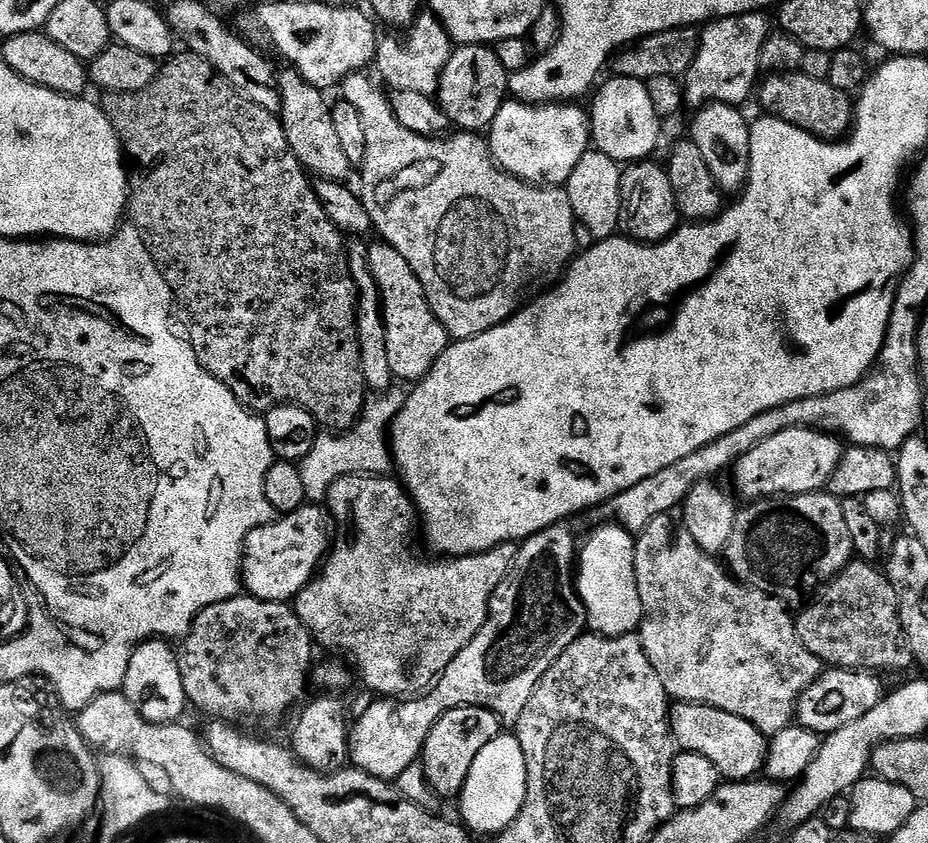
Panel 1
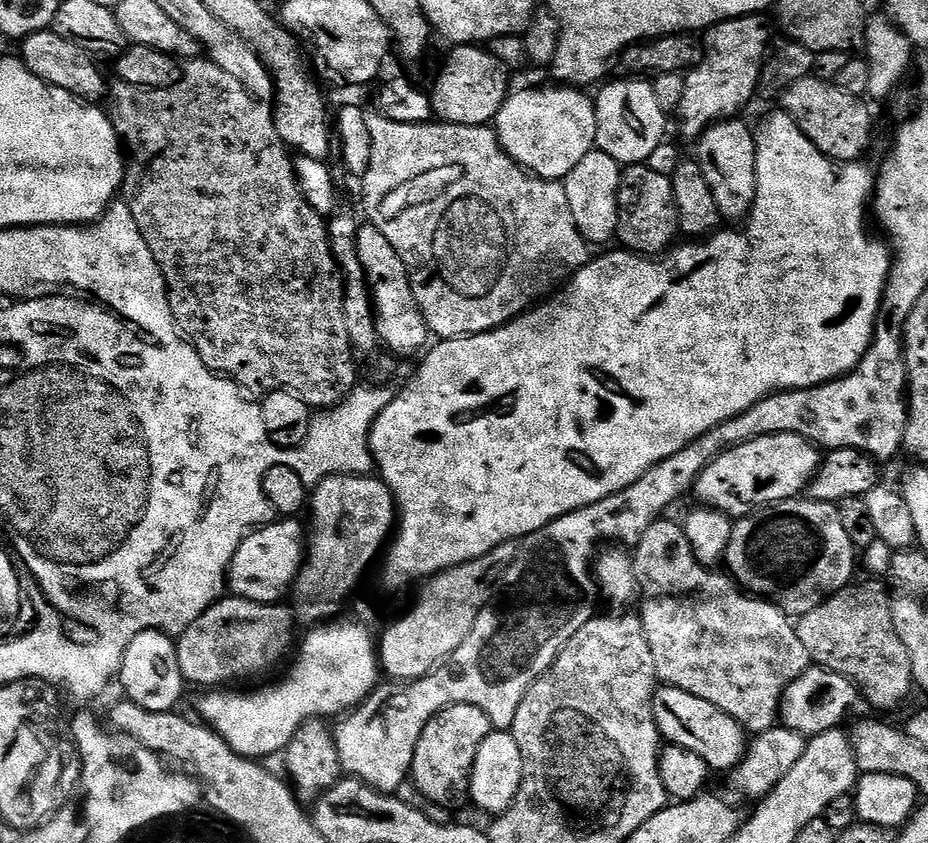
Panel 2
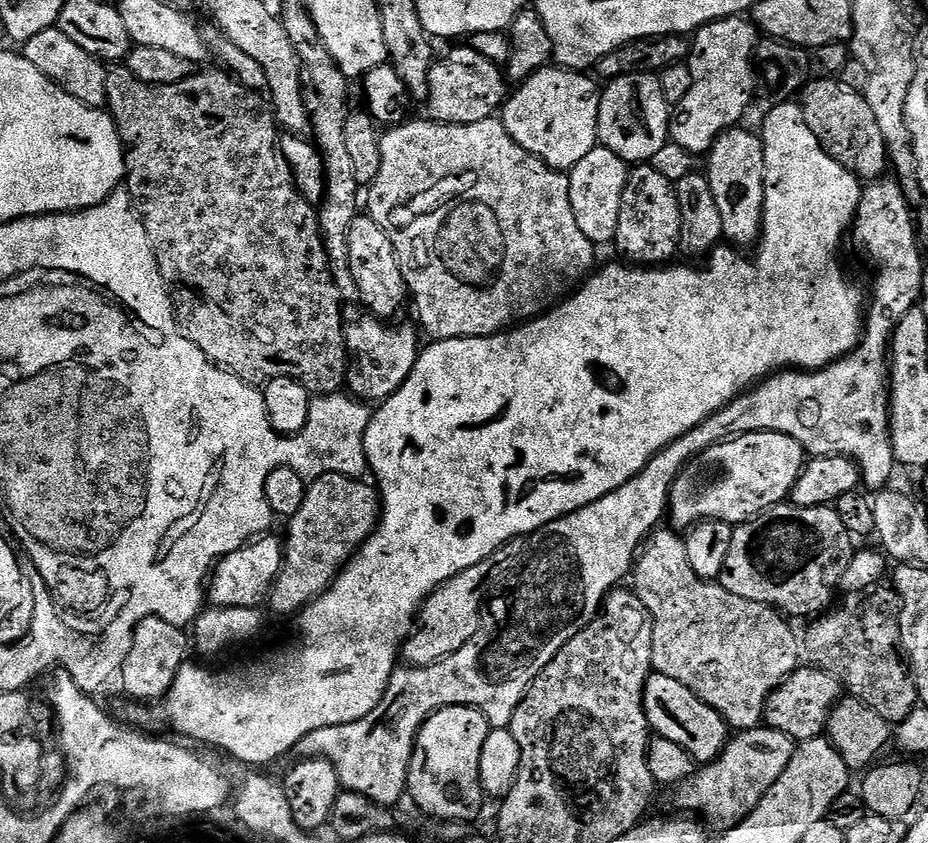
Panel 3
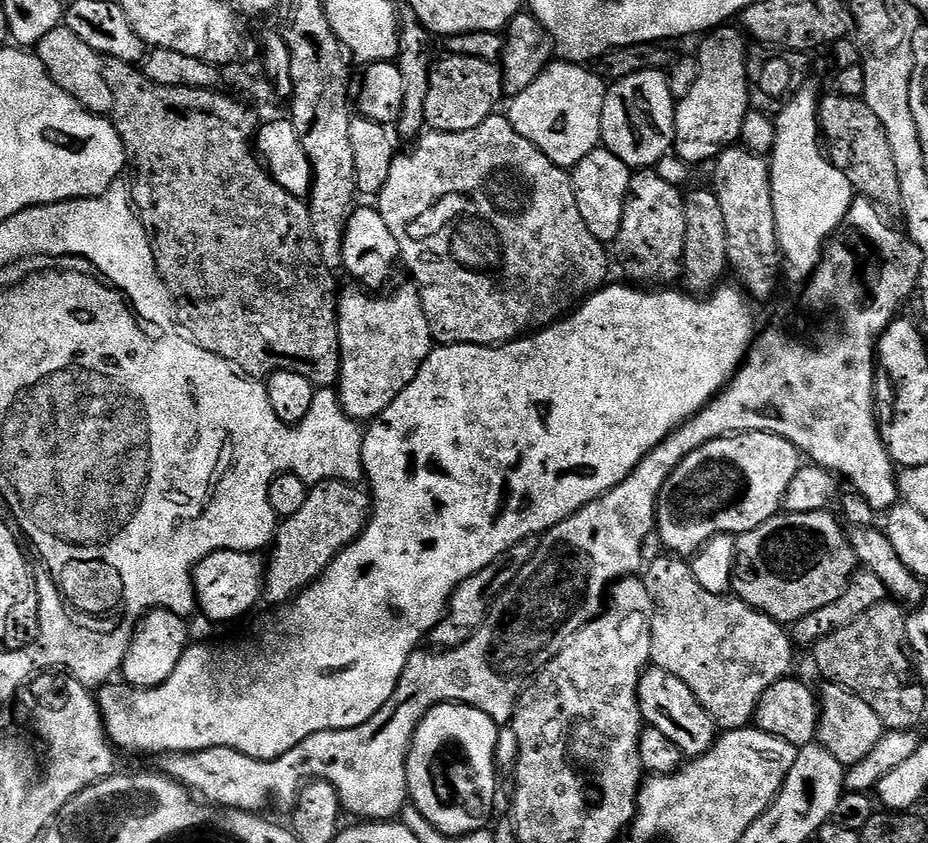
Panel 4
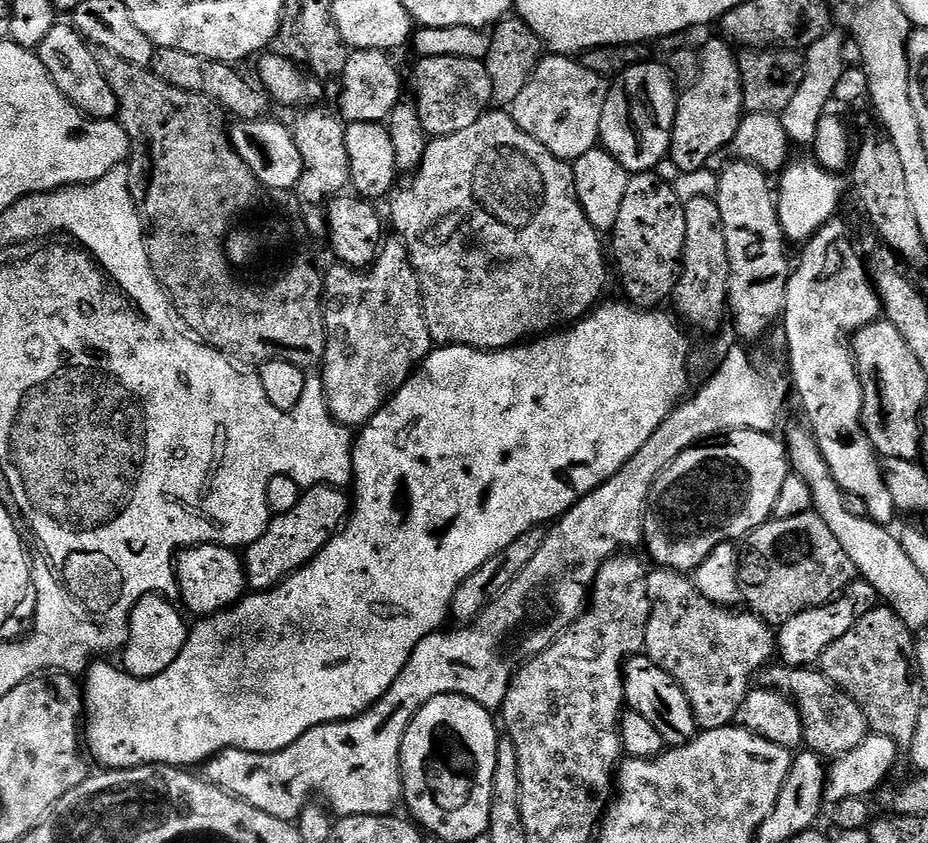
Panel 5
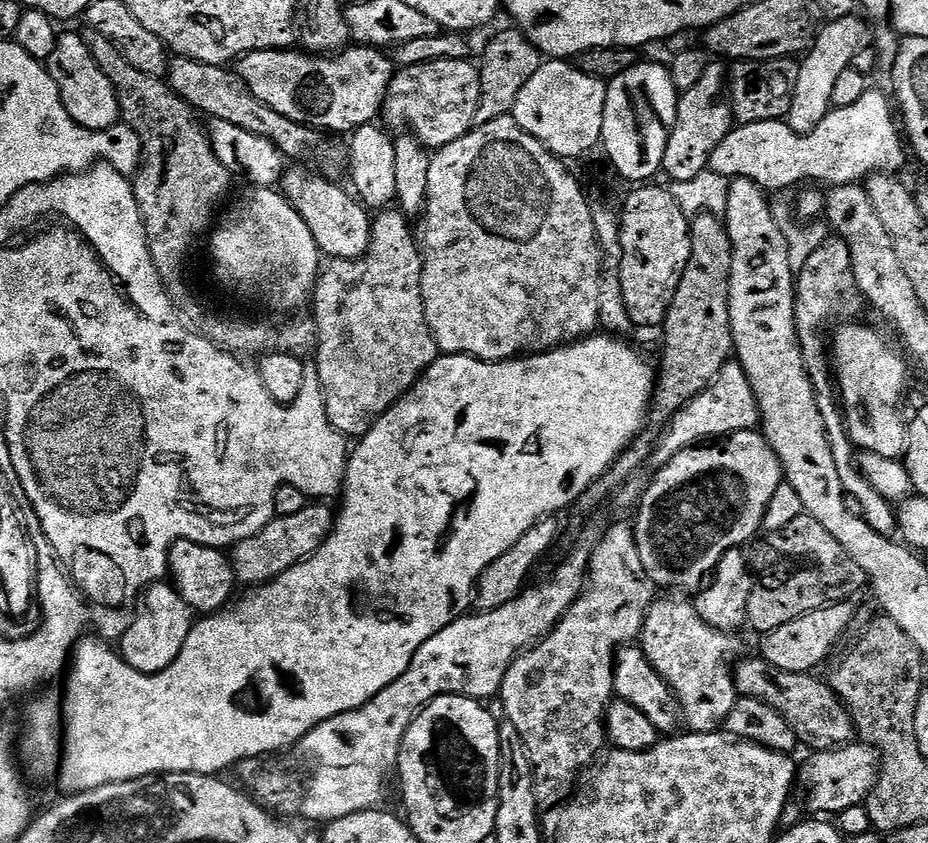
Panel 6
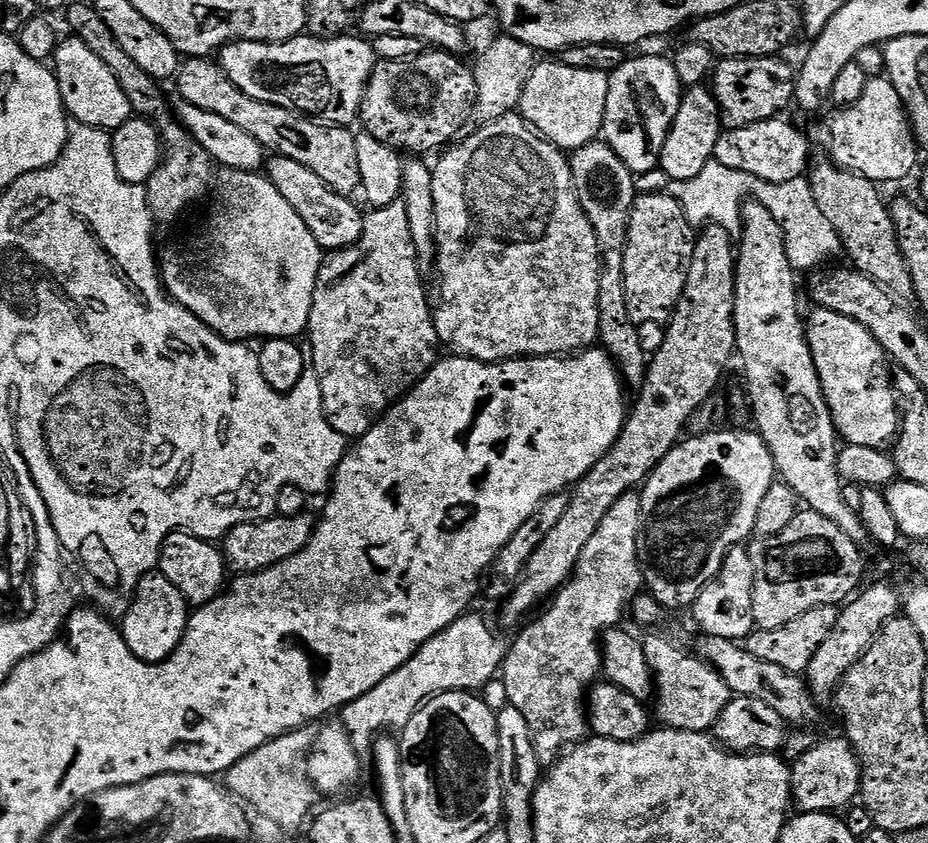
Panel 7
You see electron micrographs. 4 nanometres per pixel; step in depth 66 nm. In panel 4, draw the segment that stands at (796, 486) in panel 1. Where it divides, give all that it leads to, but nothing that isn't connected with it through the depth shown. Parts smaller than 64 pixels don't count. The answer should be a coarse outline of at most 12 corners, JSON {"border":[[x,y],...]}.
{"border":[[706,442],[666,478],[655,535],[691,558],[781,511],[802,453]]}

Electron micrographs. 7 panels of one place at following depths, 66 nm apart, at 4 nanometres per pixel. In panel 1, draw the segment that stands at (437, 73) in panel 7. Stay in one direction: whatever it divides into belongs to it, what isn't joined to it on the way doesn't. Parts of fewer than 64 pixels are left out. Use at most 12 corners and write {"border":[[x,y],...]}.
{"border":[[457,47],[435,99],[449,125],[491,128],[509,99],[501,53]]}

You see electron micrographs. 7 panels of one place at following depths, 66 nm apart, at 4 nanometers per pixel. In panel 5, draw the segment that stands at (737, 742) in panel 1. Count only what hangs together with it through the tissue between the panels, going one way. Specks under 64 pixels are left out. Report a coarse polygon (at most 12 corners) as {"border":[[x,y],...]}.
{"border":[[646,654],[624,665],[624,702],[680,748],[698,734],[678,682]]}

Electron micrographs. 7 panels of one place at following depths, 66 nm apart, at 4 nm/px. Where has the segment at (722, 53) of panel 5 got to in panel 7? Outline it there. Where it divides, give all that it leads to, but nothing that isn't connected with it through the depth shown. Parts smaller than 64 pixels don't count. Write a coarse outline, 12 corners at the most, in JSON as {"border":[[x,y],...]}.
{"border":[[687,89],[659,171],[696,178],[713,163],[722,125],[712,89]]}

